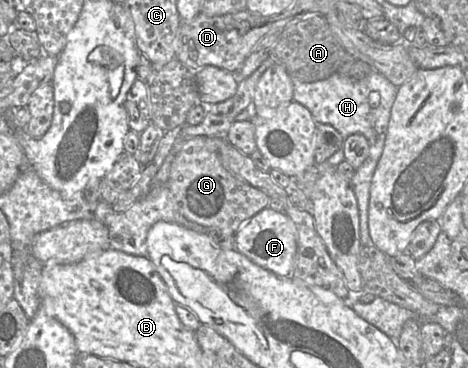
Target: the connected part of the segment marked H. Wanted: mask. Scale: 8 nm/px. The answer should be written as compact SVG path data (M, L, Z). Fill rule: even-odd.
M374 70L362 79L354 79L339 73L317 82L303 82L292 77L293 101L305 106L316 123L333 126L344 138L352 134L362 134L369 142L369 154L364 163L355 170L350 186L357 199L359 209L359 230L361 244L373 245L369 235L368 209L370 186L373 174L383 153L391 109L396 98L395 86L381 73Z

